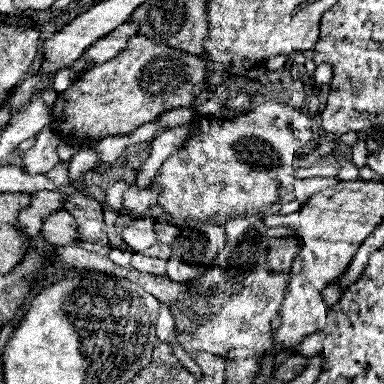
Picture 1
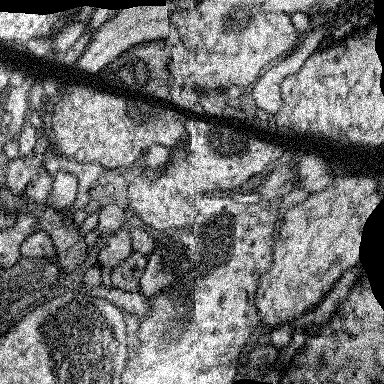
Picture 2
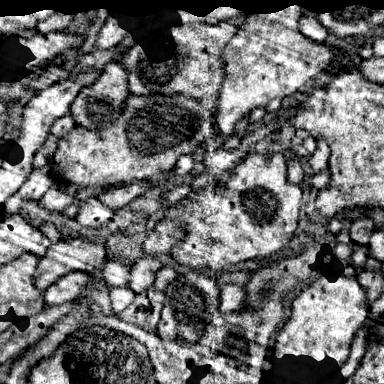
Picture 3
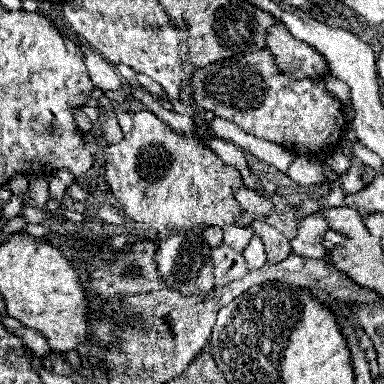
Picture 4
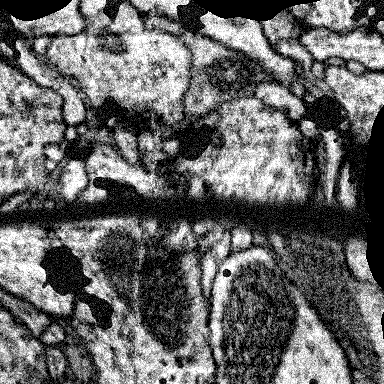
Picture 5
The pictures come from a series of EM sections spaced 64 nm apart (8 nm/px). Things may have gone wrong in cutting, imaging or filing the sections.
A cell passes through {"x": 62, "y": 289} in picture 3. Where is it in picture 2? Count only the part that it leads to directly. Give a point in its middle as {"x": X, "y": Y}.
{"x": 38, "y": 246}

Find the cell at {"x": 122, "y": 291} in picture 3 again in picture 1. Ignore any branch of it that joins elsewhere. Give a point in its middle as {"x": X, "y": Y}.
{"x": 121, "y": 256}

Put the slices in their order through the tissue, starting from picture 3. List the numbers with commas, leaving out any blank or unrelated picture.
3, 4, 1, 2, 5

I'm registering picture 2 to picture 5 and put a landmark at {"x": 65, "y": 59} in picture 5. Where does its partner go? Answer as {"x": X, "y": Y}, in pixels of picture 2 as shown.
{"x": 273, "y": 42}

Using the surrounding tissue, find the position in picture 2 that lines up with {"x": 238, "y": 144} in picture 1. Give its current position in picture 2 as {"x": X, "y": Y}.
{"x": 217, "y": 134}

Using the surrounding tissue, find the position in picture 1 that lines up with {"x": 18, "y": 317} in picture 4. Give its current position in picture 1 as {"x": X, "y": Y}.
{"x": 335, "y": 276}

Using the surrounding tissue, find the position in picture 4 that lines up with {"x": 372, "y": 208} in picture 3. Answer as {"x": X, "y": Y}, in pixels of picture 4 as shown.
{"x": 24, "y": 171}

